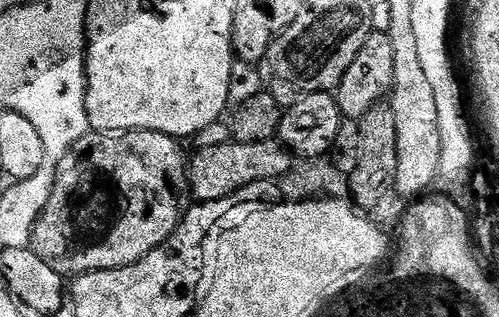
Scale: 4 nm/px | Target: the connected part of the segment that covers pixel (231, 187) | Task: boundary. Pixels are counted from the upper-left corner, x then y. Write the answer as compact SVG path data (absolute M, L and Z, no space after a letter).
M276 138L266 142L242 142L241 144L231 142L206 146L196 148L193 153L188 162L186 188L190 196L193 196L191 199L196 202L232 196L243 187L250 186L251 183L278 181L294 167L293 153Z

